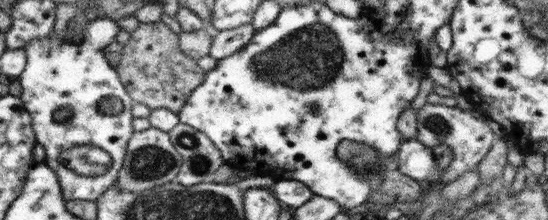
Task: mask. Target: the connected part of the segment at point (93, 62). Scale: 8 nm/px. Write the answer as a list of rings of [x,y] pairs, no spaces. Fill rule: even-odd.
[[[107,17],[93,19],[85,25],[79,41],[67,42],[67,39],[65,39],[67,33],[64,29],[61,29],[61,23],[55,23],[49,36],[33,38],[24,48],[27,63],[18,79],[21,87],[23,87],[22,102],[25,103],[27,110],[32,115],[39,144],[45,148],[46,155],[42,163],[55,171],[59,184],[62,186],[61,190],[63,190],[65,201],[75,199],[97,200],[107,189],[115,186],[118,172],[125,161],[129,139],[134,135],[132,107],[135,103],[132,102],[132,97],[127,93],[118,71],[105,58],[104,52],[105,47],[113,43],[119,30],[117,23],[107,19]],[[81,145],[93,145],[109,154],[113,159],[109,170],[102,175],[86,177],[59,164],[58,157],[63,151]]]

